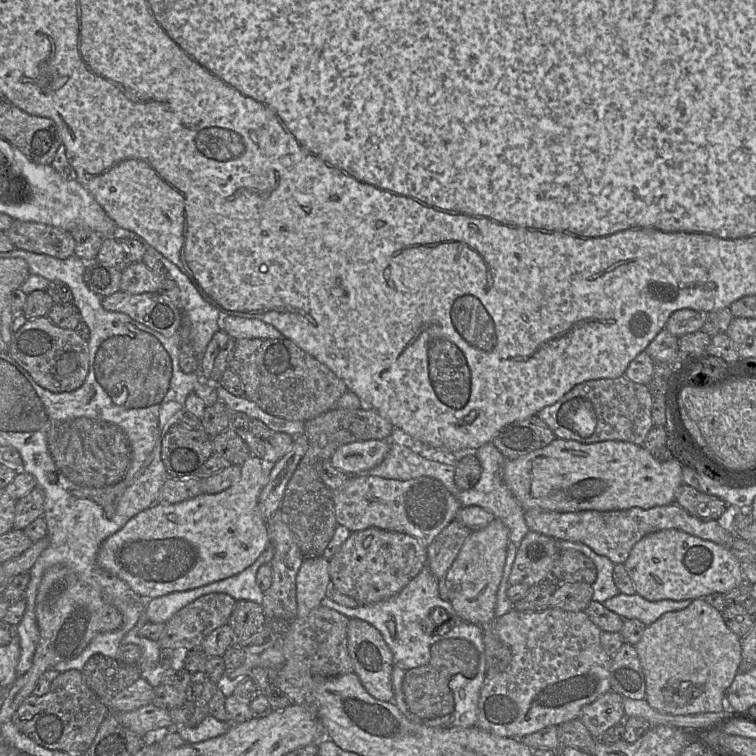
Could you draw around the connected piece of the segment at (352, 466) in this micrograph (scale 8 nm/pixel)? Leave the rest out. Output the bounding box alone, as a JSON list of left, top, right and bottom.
[329,439,390,476]

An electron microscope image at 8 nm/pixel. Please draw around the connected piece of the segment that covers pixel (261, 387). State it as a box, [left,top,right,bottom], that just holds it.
[228,337,347,421]

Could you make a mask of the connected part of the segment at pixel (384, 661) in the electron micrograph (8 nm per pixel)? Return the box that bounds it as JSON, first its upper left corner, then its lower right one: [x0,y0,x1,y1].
[347,619,394,702]

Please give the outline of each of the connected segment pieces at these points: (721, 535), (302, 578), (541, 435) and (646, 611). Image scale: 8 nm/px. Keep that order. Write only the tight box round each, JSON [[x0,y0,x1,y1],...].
[[524,502,733,564],[296,556,330,618],[491,415,556,460],[602,592,692,626]]

